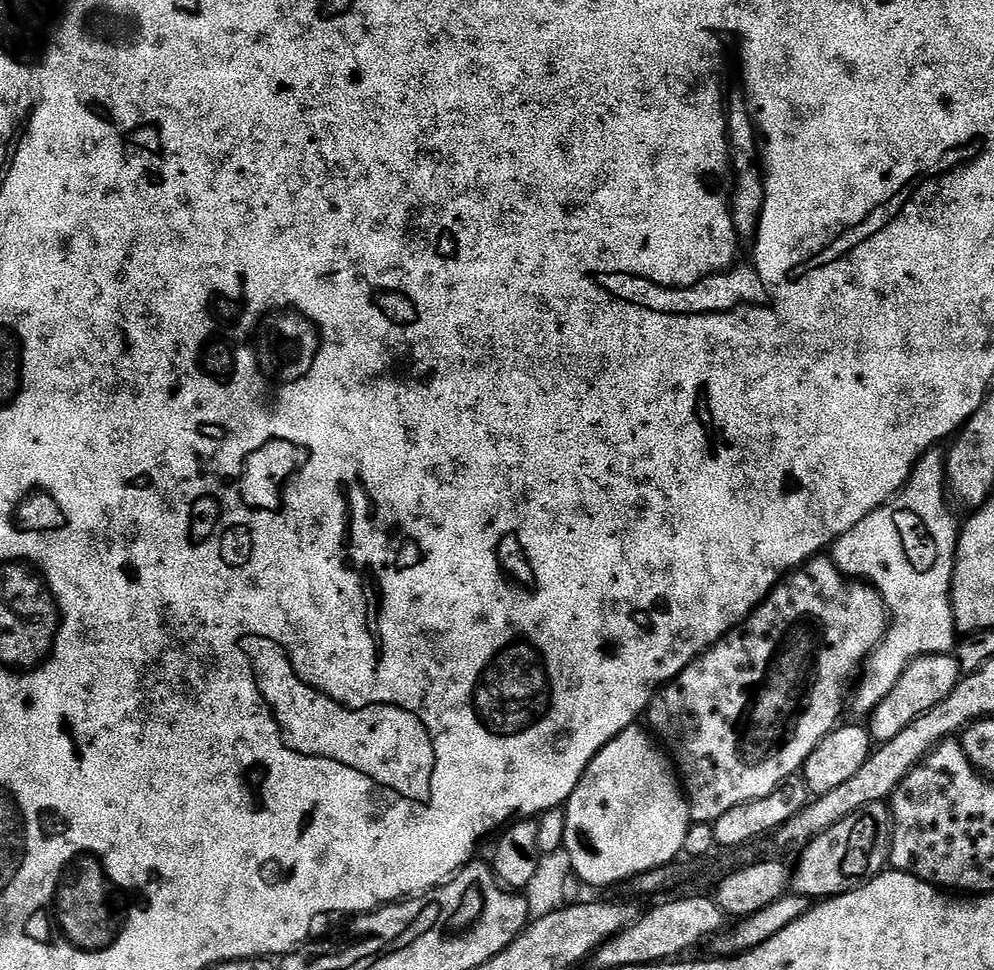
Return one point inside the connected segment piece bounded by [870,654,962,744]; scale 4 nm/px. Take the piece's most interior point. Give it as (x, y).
(929, 680)

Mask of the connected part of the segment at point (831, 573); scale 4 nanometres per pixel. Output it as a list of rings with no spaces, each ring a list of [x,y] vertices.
[[[827,555],[813,556],[799,570],[785,575],[784,579],[773,588],[772,593],[748,615],[748,619],[742,626],[737,626],[726,633],[716,645],[700,655],[694,662],[690,662],[690,666],[686,666],[686,670],[682,670],[682,674],[678,674],[676,679],[664,685],[648,703],[646,724],[659,737],[663,747],[667,749],[674,761],[678,779],[685,796],[688,797],[689,821],[693,824],[712,825],[718,818],[722,818],[722,814],[726,814],[726,810],[734,810],[734,806],[742,806],[742,802],[754,802],[754,798],[766,798],[770,794],[774,794],[774,790],[779,784],[783,784],[790,777],[797,775],[803,769],[806,758],[810,758],[810,754],[814,754],[818,742],[825,740],[841,723],[840,703],[844,699],[844,703],[849,699],[850,689],[853,687],[864,661],[883,642],[889,627],[888,608],[880,597],[880,593],[872,585],[863,582],[849,582],[844,573],[838,570],[836,563]]]

